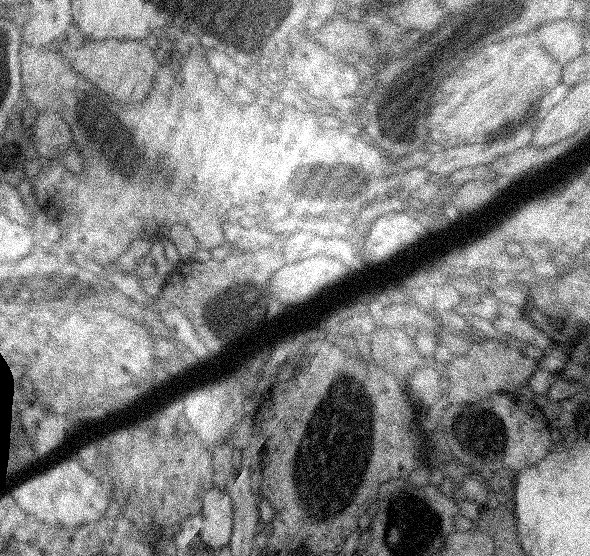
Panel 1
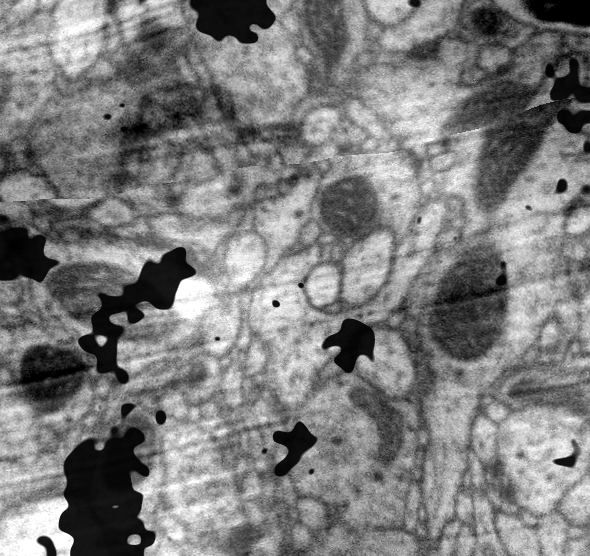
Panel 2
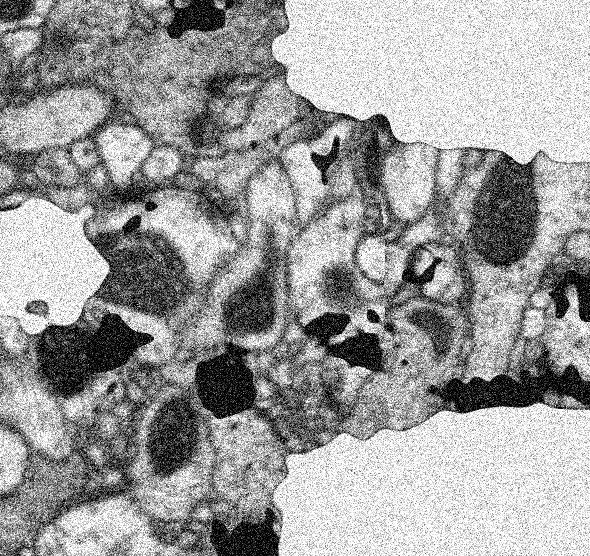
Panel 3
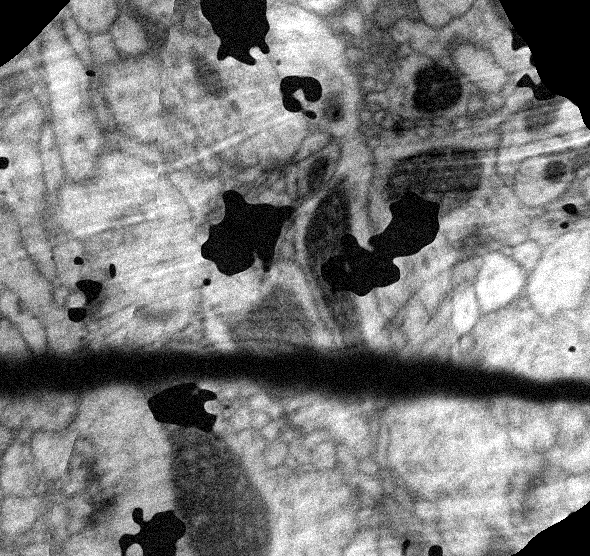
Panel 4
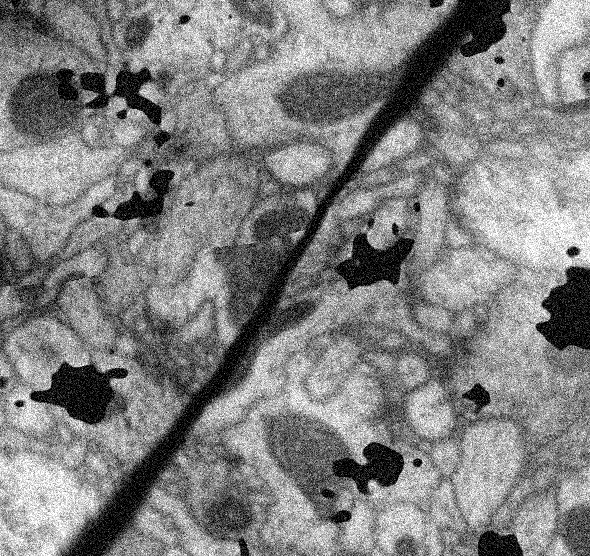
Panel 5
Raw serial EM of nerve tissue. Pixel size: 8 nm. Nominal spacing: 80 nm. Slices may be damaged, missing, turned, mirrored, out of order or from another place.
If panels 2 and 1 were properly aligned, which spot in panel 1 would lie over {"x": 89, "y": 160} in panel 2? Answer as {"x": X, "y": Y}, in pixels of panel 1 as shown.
{"x": 162, "y": 471}

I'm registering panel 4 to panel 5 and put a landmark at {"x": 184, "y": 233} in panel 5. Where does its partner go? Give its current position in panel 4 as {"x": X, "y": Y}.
{"x": 153, "y": 262}

